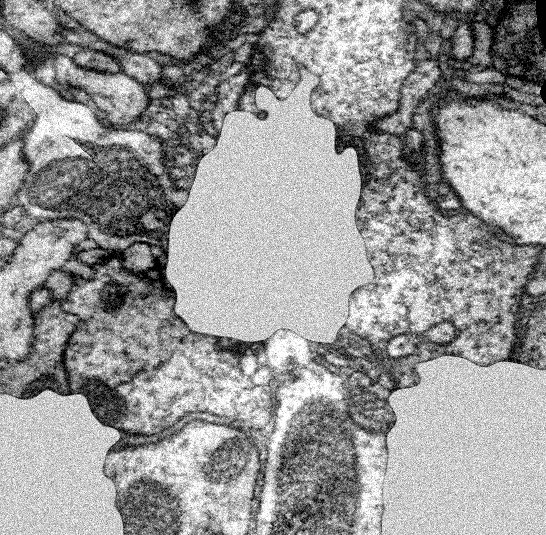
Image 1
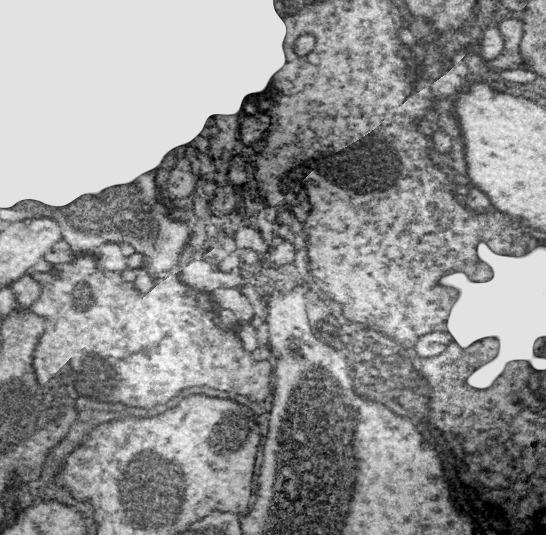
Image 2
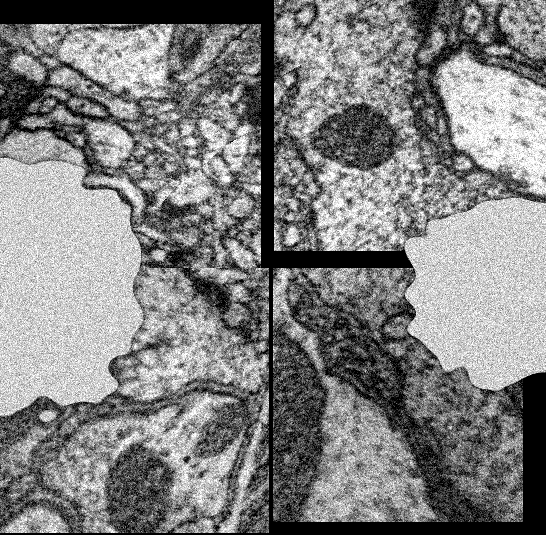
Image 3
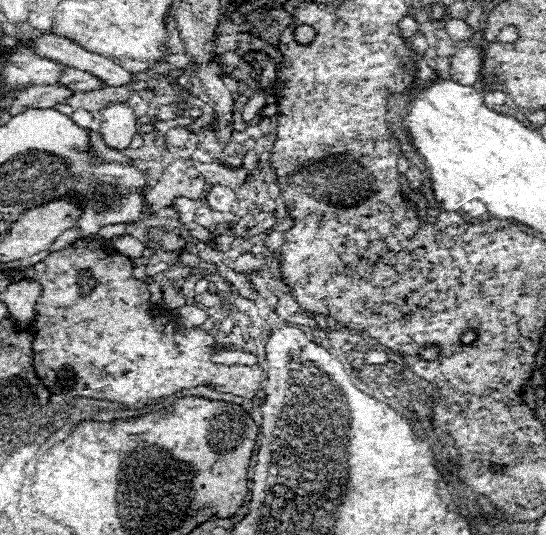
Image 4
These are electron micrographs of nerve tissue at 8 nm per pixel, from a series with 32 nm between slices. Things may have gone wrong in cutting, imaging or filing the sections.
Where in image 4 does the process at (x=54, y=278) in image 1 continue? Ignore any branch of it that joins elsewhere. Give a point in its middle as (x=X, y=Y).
(x=21, y=298)

